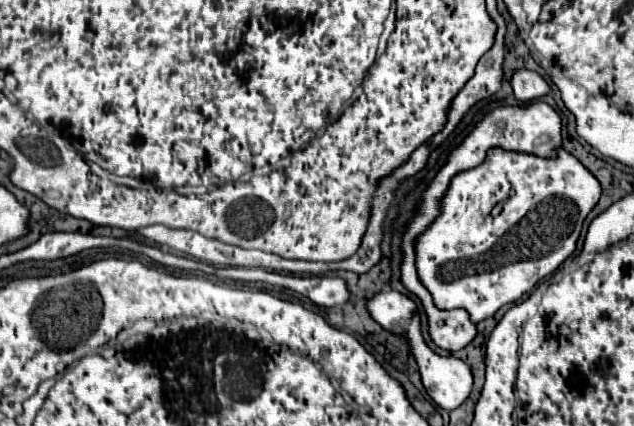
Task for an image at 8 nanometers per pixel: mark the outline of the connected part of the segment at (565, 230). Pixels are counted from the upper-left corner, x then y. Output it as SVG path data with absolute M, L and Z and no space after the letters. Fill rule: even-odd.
M490 148L482 164L458 172L450 180L446 194L440 198L440 214L414 240L418 278L432 294L436 308L464 308L470 320L486 320L504 304L518 302L522 294L532 290L542 278L550 276L576 250L582 222L596 206L600 192L600 182L564 148L558 148L554 158ZM500 202L502 210L492 216L494 206Z

